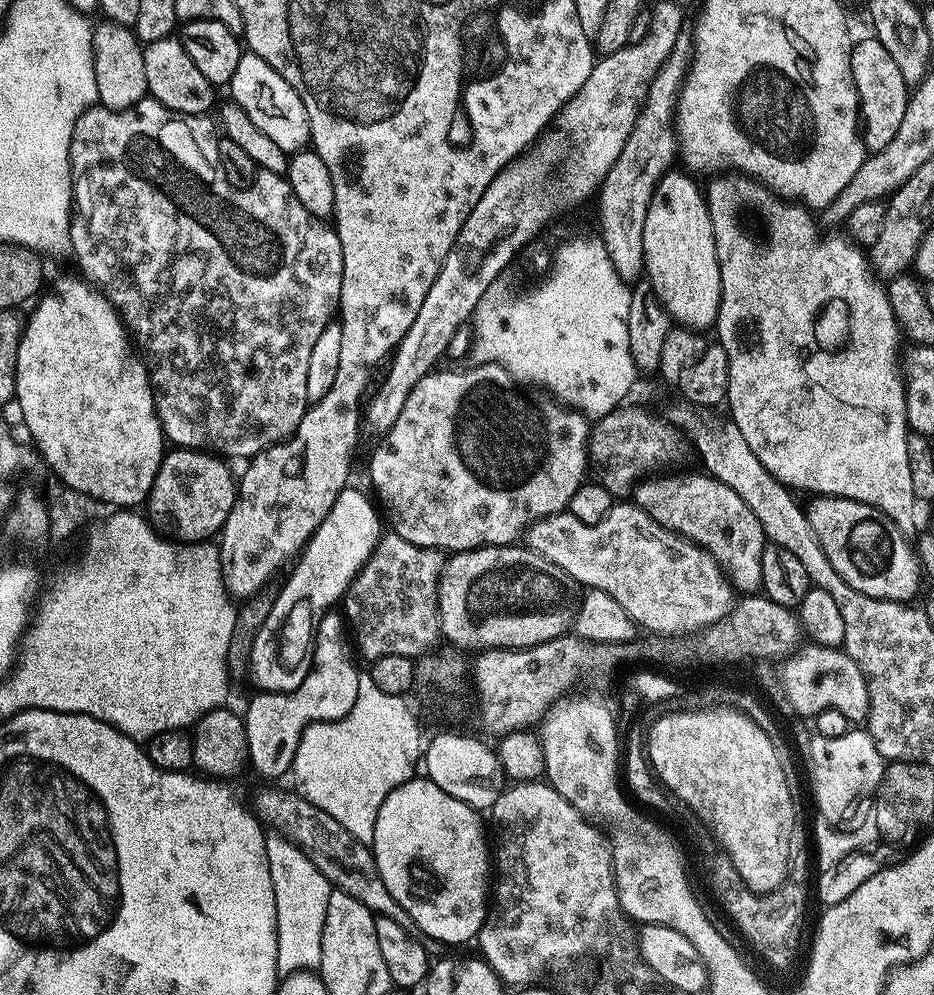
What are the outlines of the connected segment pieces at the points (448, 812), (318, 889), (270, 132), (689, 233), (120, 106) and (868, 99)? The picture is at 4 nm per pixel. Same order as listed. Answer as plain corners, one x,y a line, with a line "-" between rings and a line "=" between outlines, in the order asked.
413,778
402,786
395,788
382,802
382,810
378,810
378,822
374,822
374,838
371,842
373,858
377,862
378,874
382,874
382,882
386,882
386,890
410,914
413,925
417,929
421,928
432,940
437,940
440,944
464,944
467,940
475,941
480,935
480,927
484,924
484,918
488,915
490,907
490,840
484,837
484,828
480,825
481,813
475,808
471,808
466,802
458,802
458,798
450,798
442,786
434,786
434,782
427,778
=
284,834
265,835
264,849
266,862
270,862
270,882
274,886
274,906
276,907
276,970
281,977
293,973
307,973
319,969
322,954
322,926
326,922
326,902
330,902
330,894
334,891
330,881
310,862
306,853
=
245,51
238,62
238,70
234,70
230,91
231,99
246,110
250,122
254,122
254,126
258,126
258,130
268,135
277,146
282,146
284,152
291,154
309,147
312,135
302,98
298,98
294,86
290,86
290,82
286,82
286,78
282,78
282,74
265,60
=
669,170
656,183
650,204
646,210
646,222
642,230
644,251
643,275
652,283
652,289
660,304
668,311
677,325
697,330
711,329
716,323
720,305
720,267
714,250
714,230
710,226
708,201
705,193
687,176
689,173
=
101,19
92,30
92,53
94,54
94,82
98,82
99,107
117,112
126,110
148,96
144,45
135,31
127,24
=
875,38
857,39
853,43
850,66
856,93
860,95
865,149
869,153
881,152
886,146
890,146
890,142
894,142
894,134
898,134
898,126
902,126
902,114
906,114
910,99
910,85
902,78
894,58
890,58
890,53
886,51
886,46
882,46
882,42

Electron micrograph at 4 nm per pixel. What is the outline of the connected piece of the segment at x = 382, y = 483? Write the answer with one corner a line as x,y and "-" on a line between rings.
478,364
467,366
461,372
440,372
433,370
410,390
410,398
406,398
406,406
402,406
402,414
398,414
398,422
390,426
390,430
379,441
380,444
372,452
372,465
368,472
372,475
372,484
376,487
375,499
382,509
383,515
390,523
391,531
397,532
406,542
422,548
434,548
445,554
469,552
471,548
498,548
512,546
516,540
525,535
537,520
544,520
565,511
574,498
574,490
585,483
584,471
589,471
588,439
590,437
590,420
582,412
565,406
555,396
540,390
536,396
536,404
528,396
524,396
521,385
515,376
497,364

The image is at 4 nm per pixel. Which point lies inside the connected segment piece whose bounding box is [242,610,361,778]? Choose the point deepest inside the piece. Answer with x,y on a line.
274,722

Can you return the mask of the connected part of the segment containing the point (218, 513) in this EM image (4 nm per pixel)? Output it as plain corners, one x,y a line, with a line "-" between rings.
176,448
165,455
158,466
154,486
146,501
156,516
165,516
172,528
186,540
215,537
224,527
230,510
236,504
238,480
221,457
195,448

